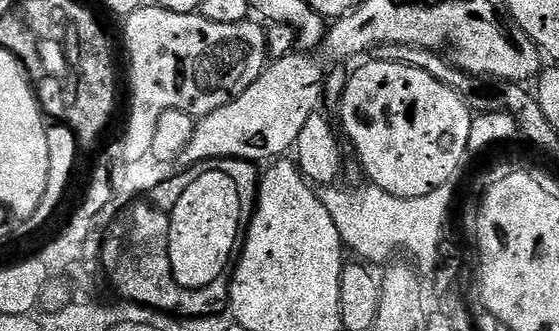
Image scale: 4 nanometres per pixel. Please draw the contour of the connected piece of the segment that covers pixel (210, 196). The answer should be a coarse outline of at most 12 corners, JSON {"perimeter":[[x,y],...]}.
{"perimeter":[[222,170],[185,188],[169,214],[176,283],[227,272],[244,229]]}

